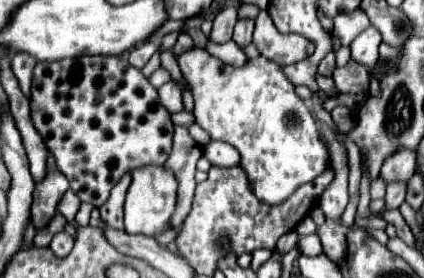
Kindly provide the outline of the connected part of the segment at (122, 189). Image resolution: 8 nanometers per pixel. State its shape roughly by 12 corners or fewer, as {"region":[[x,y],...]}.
{"region":[[131,177],[113,187],[101,211],[101,219],[123,227],[123,199]]}

